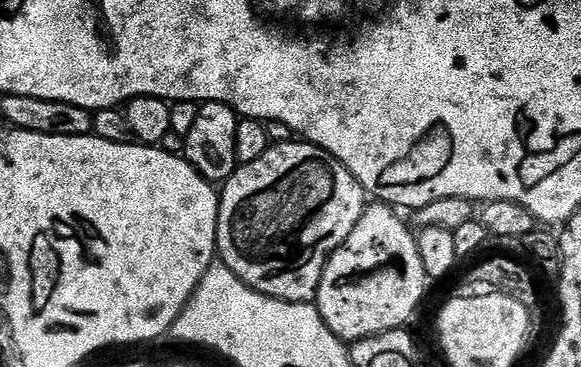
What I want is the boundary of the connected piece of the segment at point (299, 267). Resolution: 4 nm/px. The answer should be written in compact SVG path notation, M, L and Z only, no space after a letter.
M307 142L273 143L266 150L266 154L262 154L262 158L257 158L255 162L249 164L239 165L236 173L230 179L223 181L220 192L216 250L224 267L233 272L248 287L253 288L255 292L260 292L263 296L273 296L275 300L285 300L291 304L312 304L318 294L318 286L322 282L322 274L328 264L328 259L344 245L346 238L350 238L354 226L358 226L362 218L365 207L366 193L363 186L357 182L354 174L343 162L333 158L326 150L322 150L317 144Z

